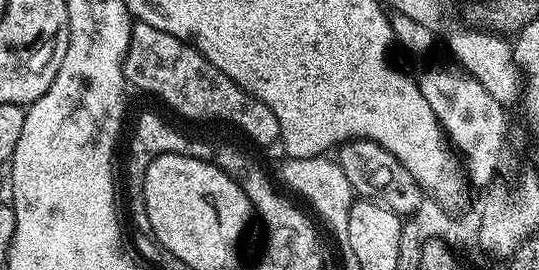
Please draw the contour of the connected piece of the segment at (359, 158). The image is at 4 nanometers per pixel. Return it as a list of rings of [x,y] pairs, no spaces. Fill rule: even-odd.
[[[355,138],[344,143],[336,151],[335,161],[341,166],[343,173],[350,181],[354,195],[366,202],[374,202],[387,208],[398,216],[408,216],[417,213],[423,199],[423,187],[377,142],[367,138]]]

